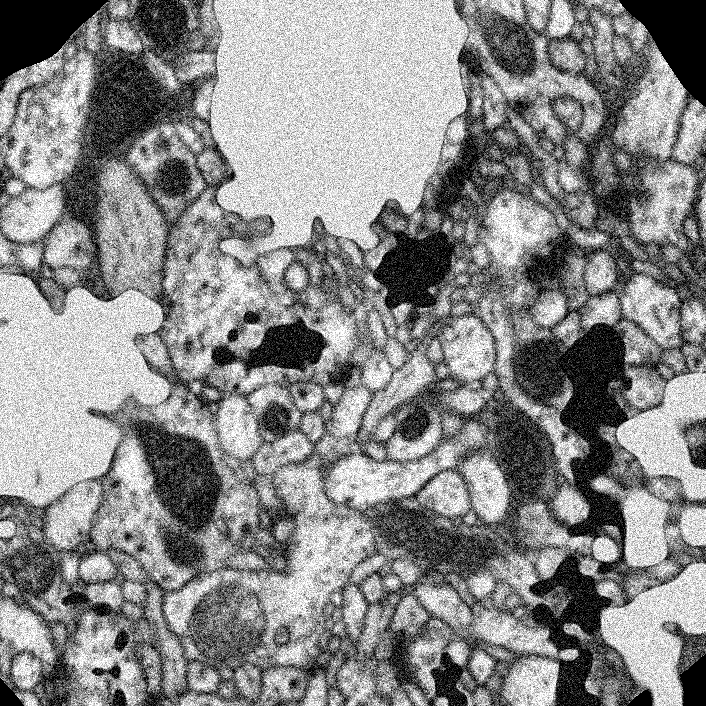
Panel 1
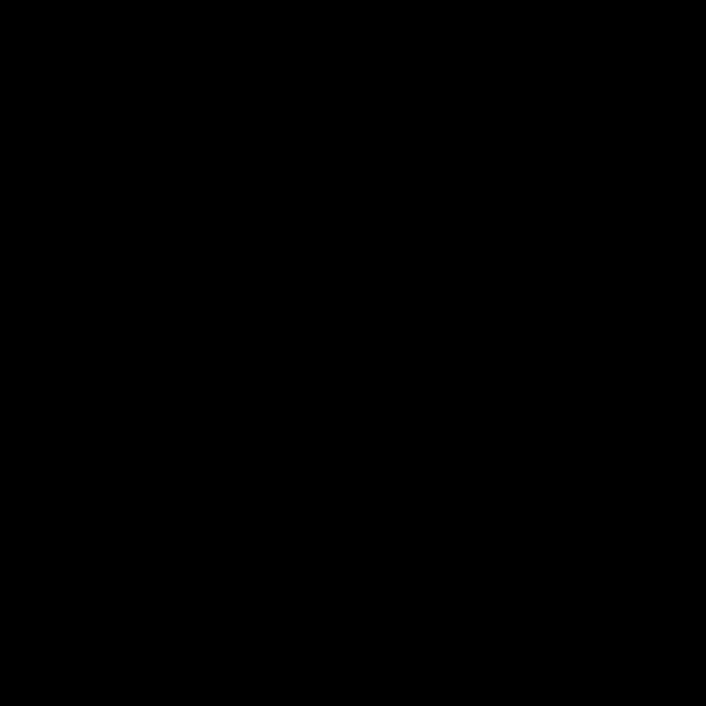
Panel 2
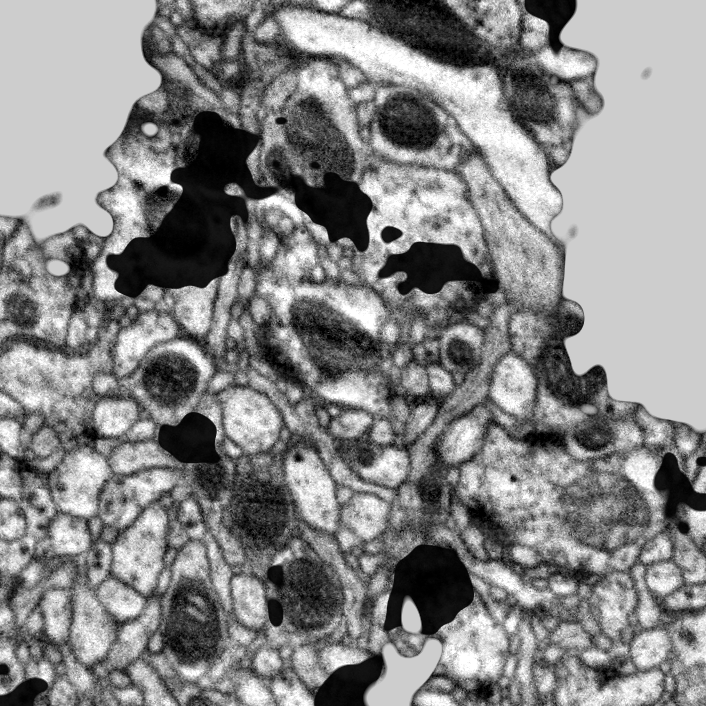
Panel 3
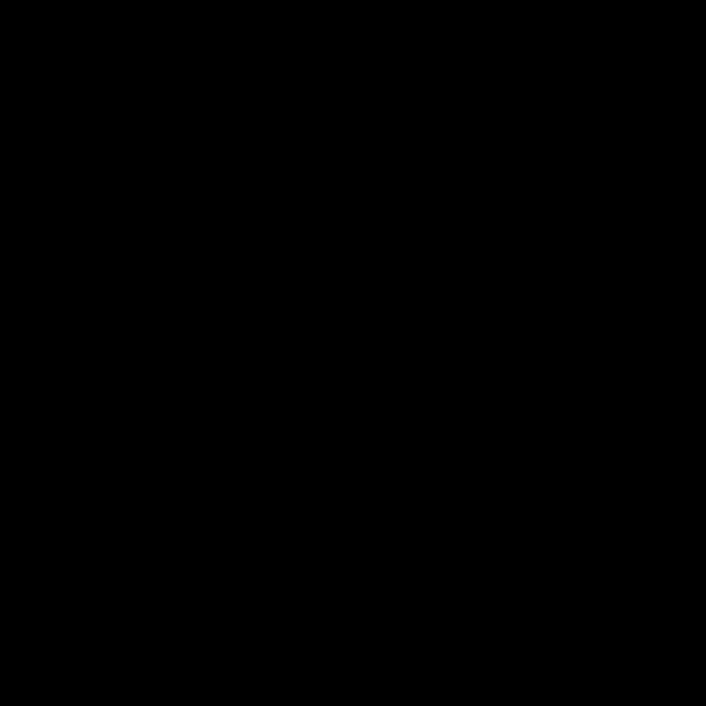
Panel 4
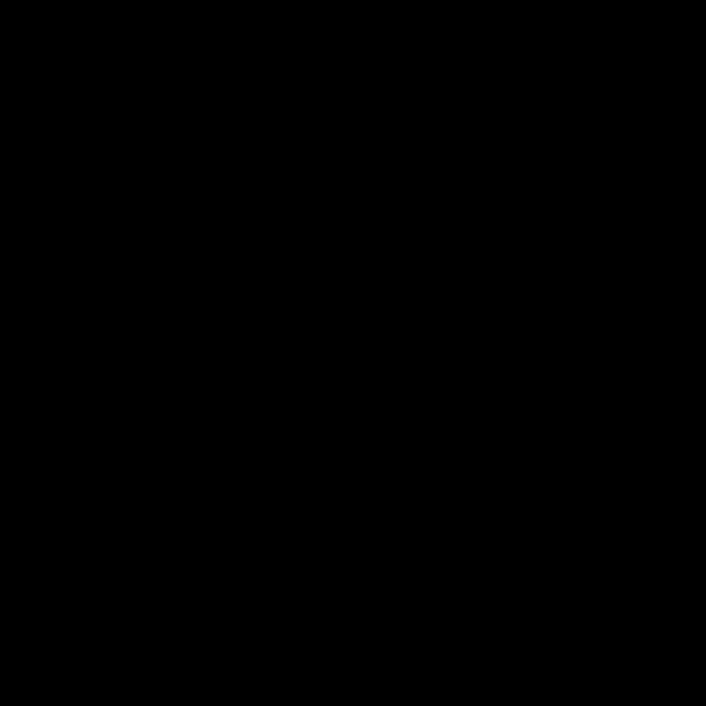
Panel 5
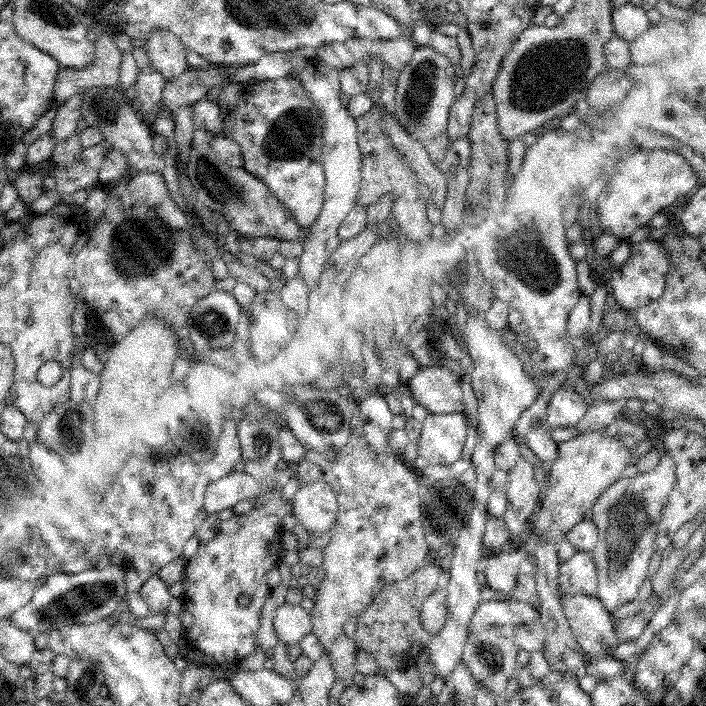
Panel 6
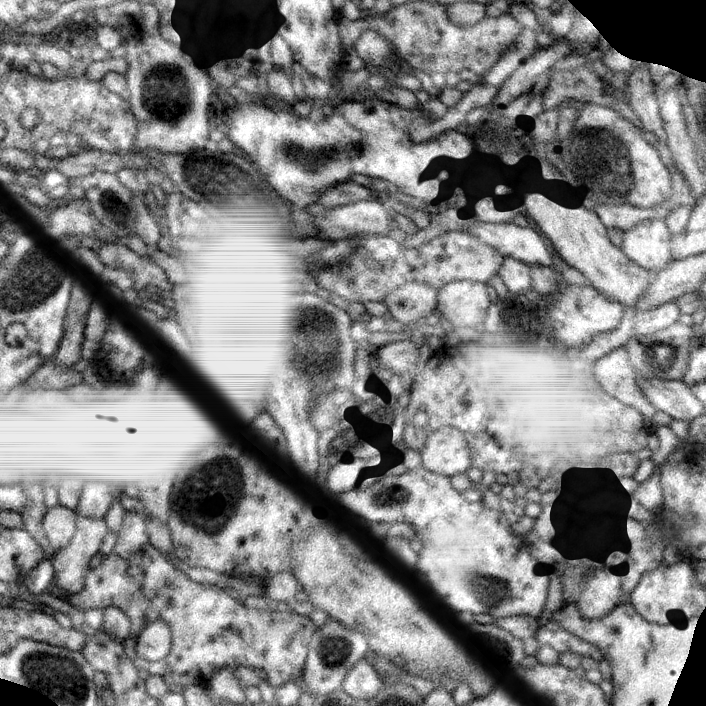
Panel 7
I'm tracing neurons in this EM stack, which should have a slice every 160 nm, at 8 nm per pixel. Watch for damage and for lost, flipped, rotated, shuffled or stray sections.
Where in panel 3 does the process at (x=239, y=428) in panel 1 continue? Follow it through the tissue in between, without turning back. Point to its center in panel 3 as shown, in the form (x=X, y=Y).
(x=513, y=384)

